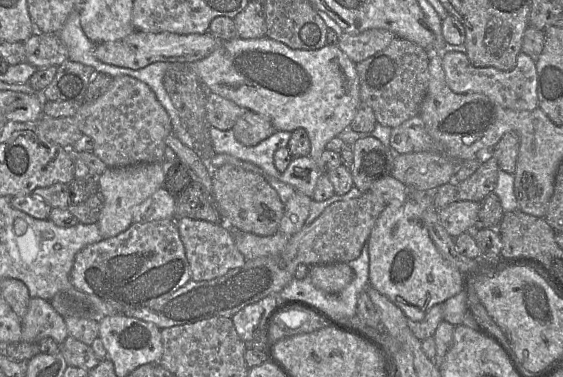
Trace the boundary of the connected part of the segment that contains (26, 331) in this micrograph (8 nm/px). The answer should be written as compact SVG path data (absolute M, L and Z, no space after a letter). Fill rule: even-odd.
M30 298L27 312L21 319L21 342L38 344L49 337L61 344L68 336L64 318L50 302L42 298Z

